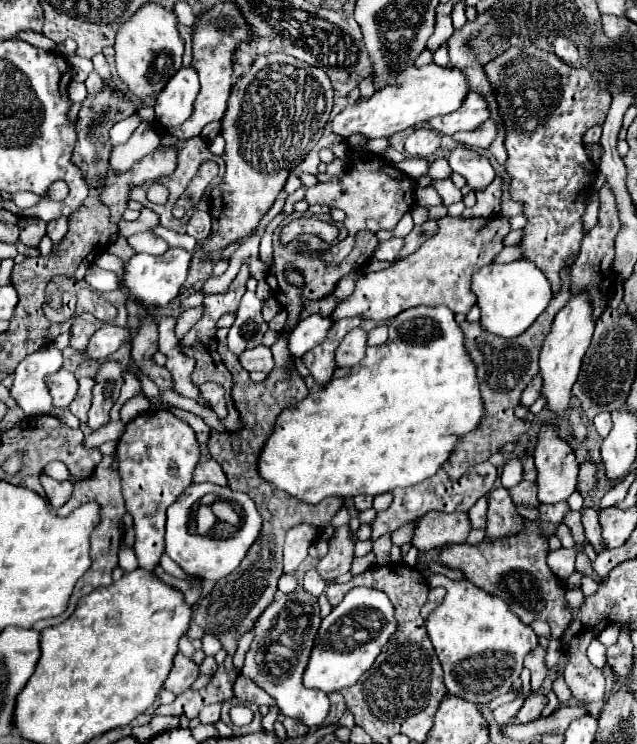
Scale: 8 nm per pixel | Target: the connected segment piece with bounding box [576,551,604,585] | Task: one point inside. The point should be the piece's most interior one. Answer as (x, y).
(583, 565)

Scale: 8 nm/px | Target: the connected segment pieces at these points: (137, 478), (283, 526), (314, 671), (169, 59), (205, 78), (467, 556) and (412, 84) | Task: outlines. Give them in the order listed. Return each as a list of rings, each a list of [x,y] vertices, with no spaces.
[[[168,409],[146,411],[126,425],[116,447],[116,459],[120,463],[118,473],[122,477],[126,509],[134,517],[134,551],[140,567],[152,571],[164,553],[166,509],[192,483],[192,473],[200,459],[196,433]]]
[[[218,329],[218,333],[216,333],[218,353],[220,353],[224,365],[230,369],[230,373],[234,377],[232,397],[234,397],[236,409],[240,411],[240,417],[242,417],[242,429],[238,433],[218,433],[218,431],[212,429],[212,437],[208,441],[208,451],[222,465],[222,469],[228,477],[228,487],[234,489],[234,491],[246,493],[256,503],[256,509],[262,515],[264,527],[262,527],[260,539],[250,547],[248,555],[238,565],[238,569],[234,569],[234,573],[230,573],[228,577],[220,579],[214,585],[214,589],[204,599],[200,599],[198,609],[194,613],[194,621],[206,633],[212,633],[222,643],[222,647],[228,653],[226,661],[218,667],[218,671],[212,675],[212,681],[206,687],[202,687],[198,691],[190,689],[190,691],[182,693],[174,703],[160,705],[155,711],[156,714],[166,716],[184,713],[188,719],[198,717],[198,711],[204,705],[224,701],[232,695],[232,685],[234,685],[232,655],[236,653],[238,637],[242,637],[242,633],[246,633],[246,629],[254,627],[254,621],[270,605],[270,601],[274,599],[274,595],[278,591],[276,583],[282,575],[282,543],[284,543],[286,531],[294,525],[300,525],[300,523],[324,527],[324,525],[330,523],[332,515],[342,507],[342,497],[330,497],[326,501],[320,501],[318,505],[302,505],[302,501],[294,501],[294,497],[282,493],[280,489],[274,489],[268,481],[262,481],[262,477],[258,477],[258,467],[256,467],[258,465],[258,453],[262,453],[262,445],[266,445],[266,437],[270,437],[270,433],[274,433],[274,425],[276,425],[278,415],[284,409],[298,405],[308,395],[308,389],[306,389],[304,379],[296,371],[290,373],[290,375],[286,373],[286,367],[290,363],[290,353],[286,349],[284,337],[280,337],[272,345],[272,353],[274,353],[274,359],[276,359],[274,371],[268,375],[266,381],[254,383],[248,377],[248,371],[244,371],[242,365],[238,363],[236,355],[228,351],[226,335],[228,335],[228,329]]]
[[[370,587],[350,589],[342,603],[334,607],[328,617],[322,619],[304,673],[304,685],[312,689],[322,689],[324,693],[354,685],[358,677],[362,677],[362,673],[366,673],[366,669],[370,669],[370,665],[376,661],[382,647],[390,641],[394,629],[394,605],[390,605],[386,593]]]
[[[156,3],[140,7],[132,19],[120,25],[114,49],[118,75],[122,83],[128,87],[128,91],[140,101],[144,101],[150,95],[156,97],[166,87],[166,81],[170,81],[170,77],[182,67],[184,43],[176,29],[174,11],[168,11]]]
[[[234,1],[230,3],[218,3],[206,13],[196,15],[196,21],[192,25],[192,67],[196,69],[200,77],[200,93],[194,101],[194,113],[192,117],[174,129],[164,129],[166,135],[174,135],[178,139],[190,139],[200,135],[204,125],[210,121],[222,119],[222,113],[226,113],[230,89],[232,89],[232,59],[240,43],[252,41],[252,29],[246,25],[246,17],[242,17],[242,11]]]
[[[566,501],[557,504],[541,504],[539,517],[536,521],[524,519],[520,533],[502,537],[498,541],[482,541],[482,545],[448,545],[442,551],[442,561],[448,567],[460,569],[466,579],[484,591],[508,601],[510,609],[522,617],[524,623],[534,621],[546,621],[552,627],[552,637],[556,641],[562,641],[562,635],[570,627],[570,621],[574,621],[572,611],[566,601],[566,587],[560,583],[560,579],[552,573],[552,569],[546,563],[548,557],[548,539],[542,535],[540,525],[542,523],[562,523],[564,515],[569,511]]]
[[[430,63],[426,67],[410,67],[398,75],[400,87],[384,87],[376,91],[370,99],[362,103],[348,105],[334,121],[332,131],[350,137],[354,133],[362,133],[370,139],[374,137],[392,137],[394,133],[412,129],[416,125],[424,125],[430,117],[452,113],[462,105],[466,93],[470,93],[470,85],[466,85],[466,73],[454,67],[440,67]]]

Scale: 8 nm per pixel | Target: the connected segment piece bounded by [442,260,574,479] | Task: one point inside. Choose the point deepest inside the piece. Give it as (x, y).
(504, 367)

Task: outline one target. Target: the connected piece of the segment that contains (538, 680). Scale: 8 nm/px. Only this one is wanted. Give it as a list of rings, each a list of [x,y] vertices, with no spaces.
[[[538,647],[538,649],[534,649],[534,651],[524,659],[524,665],[526,665],[526,667],[530,669],[530,673],[532,673],[532,677],[530,677],[530,689],[532,689],[534,693],[540,691],[542,681],[544,681],[544,677],[546,677],[544,655],[546,655],[546,651],[544,651],[542,647]]]

